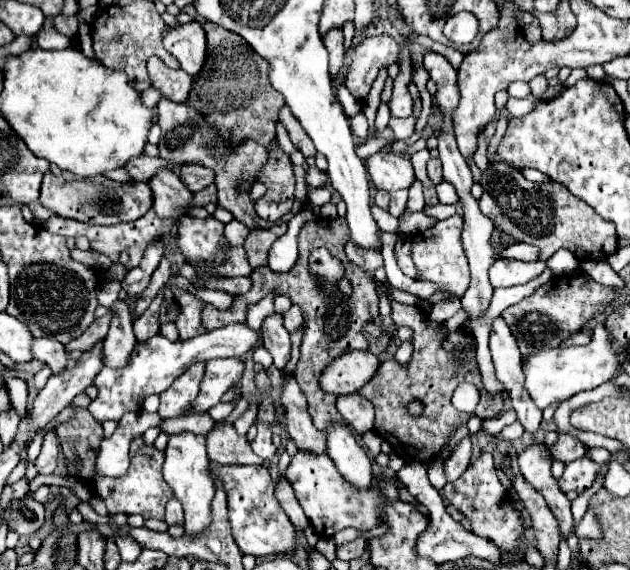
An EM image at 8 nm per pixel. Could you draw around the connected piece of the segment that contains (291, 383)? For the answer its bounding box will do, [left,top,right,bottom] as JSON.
[281,378,327,454]

